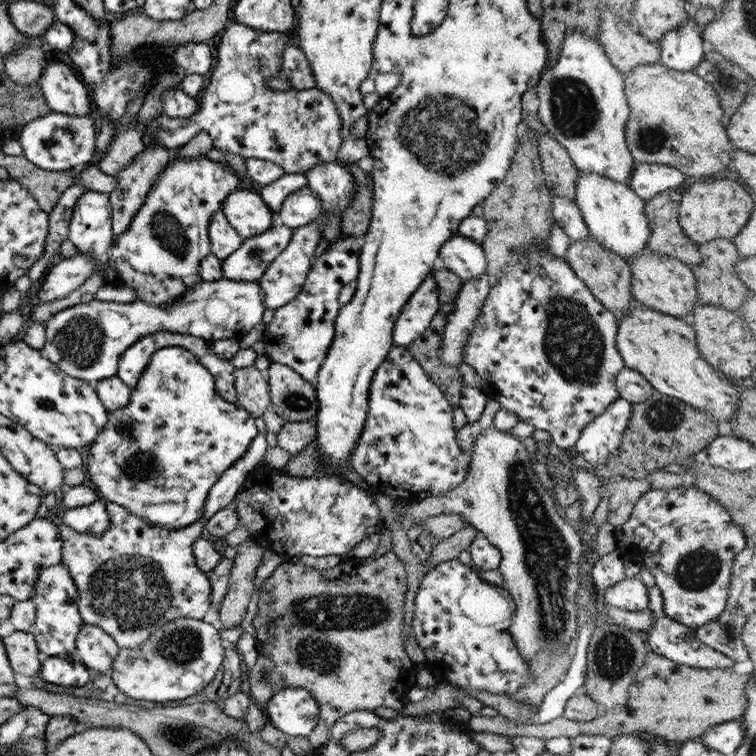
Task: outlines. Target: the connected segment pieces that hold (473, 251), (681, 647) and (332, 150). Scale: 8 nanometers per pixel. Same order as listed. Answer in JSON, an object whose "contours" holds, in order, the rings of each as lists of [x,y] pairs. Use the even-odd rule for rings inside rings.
{"contours":[[[[454,234],[440,246],[439,264],[457,274],[463,281],[487,274],[488,261],[483,247],[470,238]]],[[[656,586],[648,588],[649,594],[649,604],[648,609],[652,611],[654,615],[654,622],[652,622],[652,628],[648,630],[646,635],[646,642],[651,648],[651,652],[665,656],[674,662],[680,664],[685,664],[692,668],[699,669],[708,669],[708,668],[728,668],[734,666],[736,662],[732,658],[705,646],[697,638],[695,634],[695,628],[686,626],[685,624],[676,622],[671,618],[668,618],[662,610],[662,602],[664,601],[663,596],[661,595],[661,590]]],[[[233,22],[224,29],[218,46],[216,64],[212,68],[210,82],[201,92],[198,111],[190,117],[169,117],[162,115],[146,123],[142,138],[152,143],[162,143],[170,150],[184,146],[200,131],[208,131],[213,149],[225,153],[229,151],[245,159],[258,158],[280,165],[286,173],[304,173],[318,164],[337,161],[342,145],[342,120],[336,110],[334,100],[323,97],[315,88],[306,90],[273,90],[265,82],[280,76],[282,53],[290,44],[290,37],[285,33],[267,33],[252,27]]]]}

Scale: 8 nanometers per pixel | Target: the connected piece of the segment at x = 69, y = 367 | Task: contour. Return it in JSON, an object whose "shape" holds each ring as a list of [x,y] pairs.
{"shape":[[[226,279],[202,281],[170,304],[148,304],[140,300],[118,303],[92,299],[56,312],[45,326],[43,353],[60,370],[73,378],[97,384],[117,376],[120,355],[132,343],[156,331],[176,331],[208,339],[241,339],[256,325],[262,324],[266,310],[264,293],[258,281]]]}

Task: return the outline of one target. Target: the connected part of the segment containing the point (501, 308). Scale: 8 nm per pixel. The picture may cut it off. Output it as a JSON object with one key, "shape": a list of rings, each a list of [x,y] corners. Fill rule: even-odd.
{"shape":[[[528,243],[528,247],[524,249],[524,253],[520,255],[520,259],[516,259],[516,261],[510,263],[506,267],[506,272],[502,271],[502,274],[504,275],[494,277],[492,280],[490,293],[488,293],[482,309],[480,309],[480,315],[476,317],[474,329],[470,331],[470,335],[466,339],[466,345],[463,348],[462,363],[468,364],[468,366],[471,366],[478,373],[482,382],[484,382],[481,390],[486,394],[487,398],[498,401],[502,408],[515,413],[521,421],[536,427],[537,430],[547,431],[552,436],[554,444],[559,448],[570,449],[575,446],[582,430],[594,418],[597,418],[598,414],[601,414],[610,403],[620,398],[615,386],[615,379],[625,368],[625,365],[622,355],[620,355],[620,352],[616,348],[618,316],[608,310],[588,290],[585,282],[576,276],[566,258],[558,258],[558,256],[554,256],[554,254],[546,251],[546,249],[542,249],[542,247],[532,247],[532,243]]]}

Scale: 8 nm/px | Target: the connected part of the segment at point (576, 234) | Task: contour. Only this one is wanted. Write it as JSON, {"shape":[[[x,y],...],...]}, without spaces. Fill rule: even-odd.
{"shape":[[[552,194],[552,217],[554,217],[554,222],[559,224],[569,236],[571,242],[591,238],[578,205],[572,202],[572,200],[568,200],[567,197]]]}

